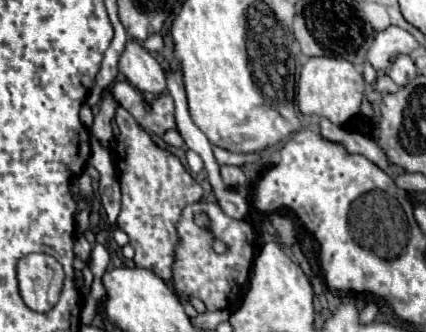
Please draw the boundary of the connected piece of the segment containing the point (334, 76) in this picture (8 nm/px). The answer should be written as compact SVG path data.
M321 56L321 58L309 58L299 72L297 106L301 114L315 114L329 118L333 124L345 124L351 116L359 112L363 94L365 94L363 64L355 66L343 58Z

